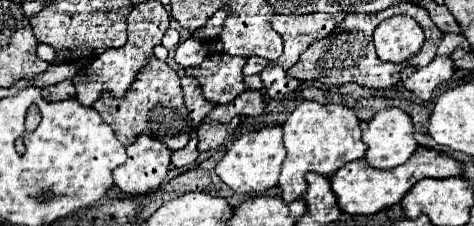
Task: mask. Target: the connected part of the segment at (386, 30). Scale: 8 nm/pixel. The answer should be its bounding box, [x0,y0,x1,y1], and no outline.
[373,17,423,63]

